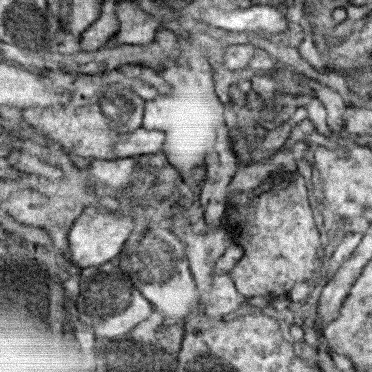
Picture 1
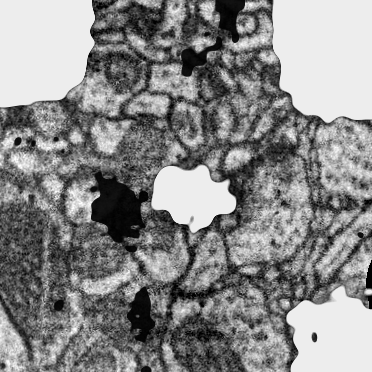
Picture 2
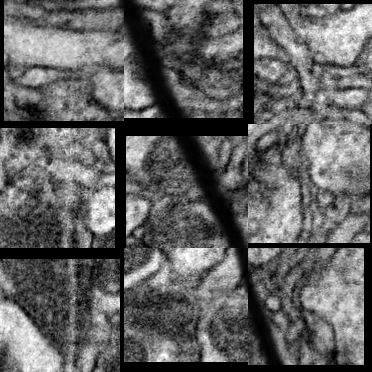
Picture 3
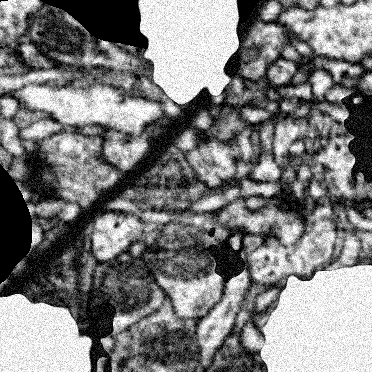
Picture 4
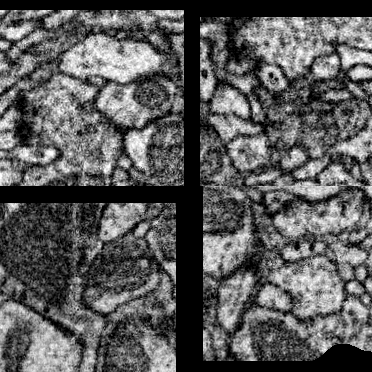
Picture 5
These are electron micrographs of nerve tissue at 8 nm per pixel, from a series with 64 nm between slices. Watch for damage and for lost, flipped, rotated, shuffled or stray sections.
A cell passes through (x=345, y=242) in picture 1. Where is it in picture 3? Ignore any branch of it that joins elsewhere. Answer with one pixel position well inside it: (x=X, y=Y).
(x=340, y=149)

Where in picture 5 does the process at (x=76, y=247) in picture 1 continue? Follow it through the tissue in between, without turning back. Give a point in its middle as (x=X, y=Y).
(x=121, y=218)

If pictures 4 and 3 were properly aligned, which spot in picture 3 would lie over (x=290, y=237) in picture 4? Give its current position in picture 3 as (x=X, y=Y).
(x=252, y=227)

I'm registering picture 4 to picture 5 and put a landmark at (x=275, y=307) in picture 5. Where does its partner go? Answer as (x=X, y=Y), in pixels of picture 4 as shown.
(x=252, y=351)

